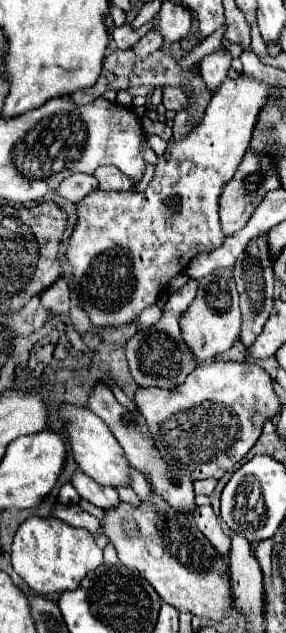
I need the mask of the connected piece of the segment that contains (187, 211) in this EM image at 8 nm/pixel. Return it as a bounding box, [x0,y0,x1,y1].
[67,74,269,326]

